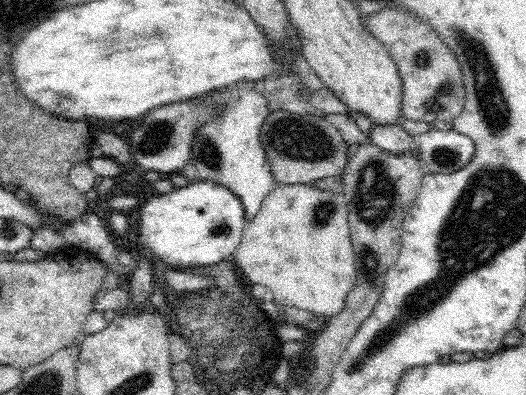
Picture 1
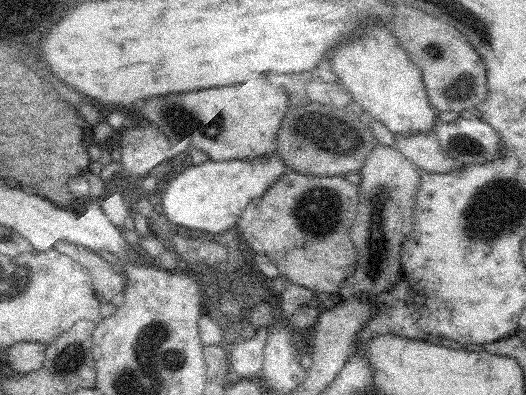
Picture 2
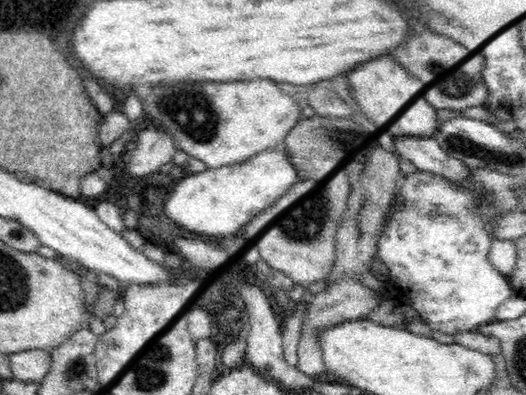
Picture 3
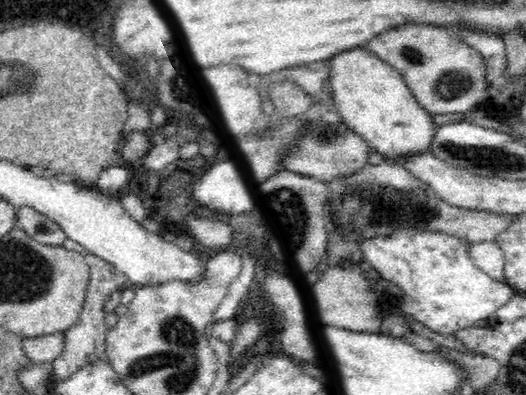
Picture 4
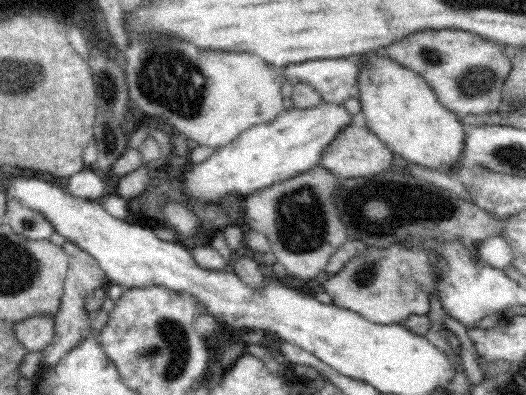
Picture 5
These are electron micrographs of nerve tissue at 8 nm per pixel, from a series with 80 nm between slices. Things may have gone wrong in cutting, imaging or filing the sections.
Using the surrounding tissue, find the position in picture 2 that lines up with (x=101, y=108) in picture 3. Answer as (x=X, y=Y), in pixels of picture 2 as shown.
(x=89, y=109)

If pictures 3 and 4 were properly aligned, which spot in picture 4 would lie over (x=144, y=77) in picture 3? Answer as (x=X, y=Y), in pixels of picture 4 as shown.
(x=164, y=68)

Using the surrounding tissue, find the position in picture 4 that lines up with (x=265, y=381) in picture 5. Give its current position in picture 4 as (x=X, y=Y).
(x=293, y=377)

